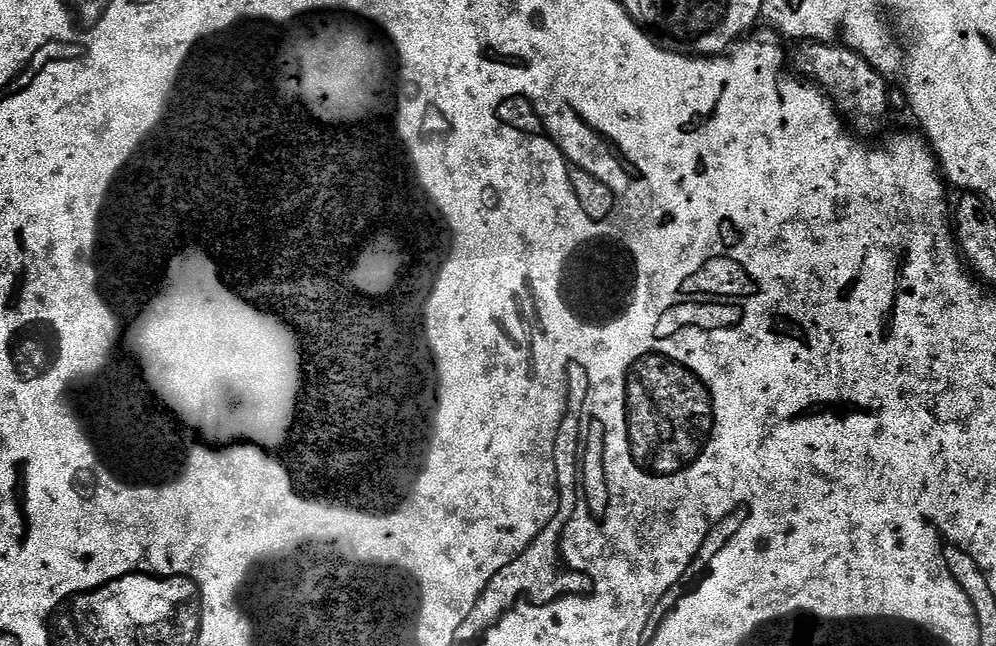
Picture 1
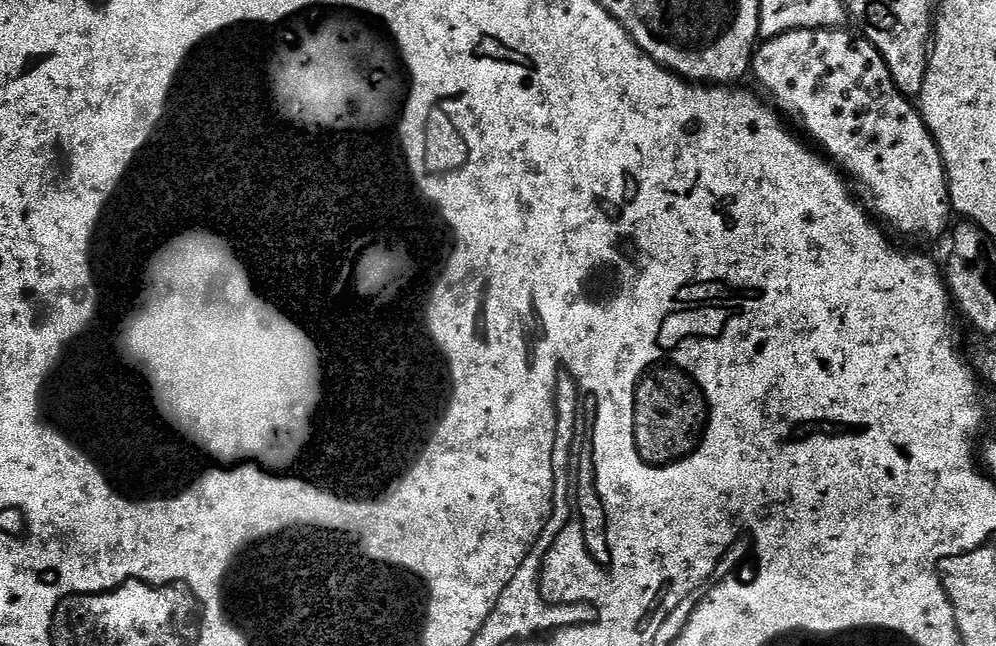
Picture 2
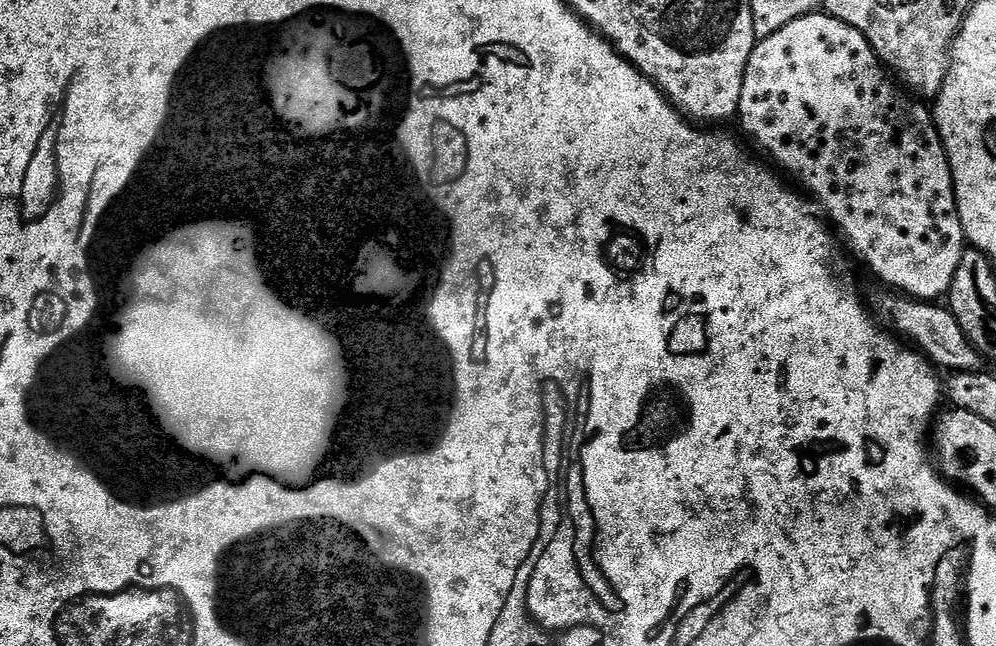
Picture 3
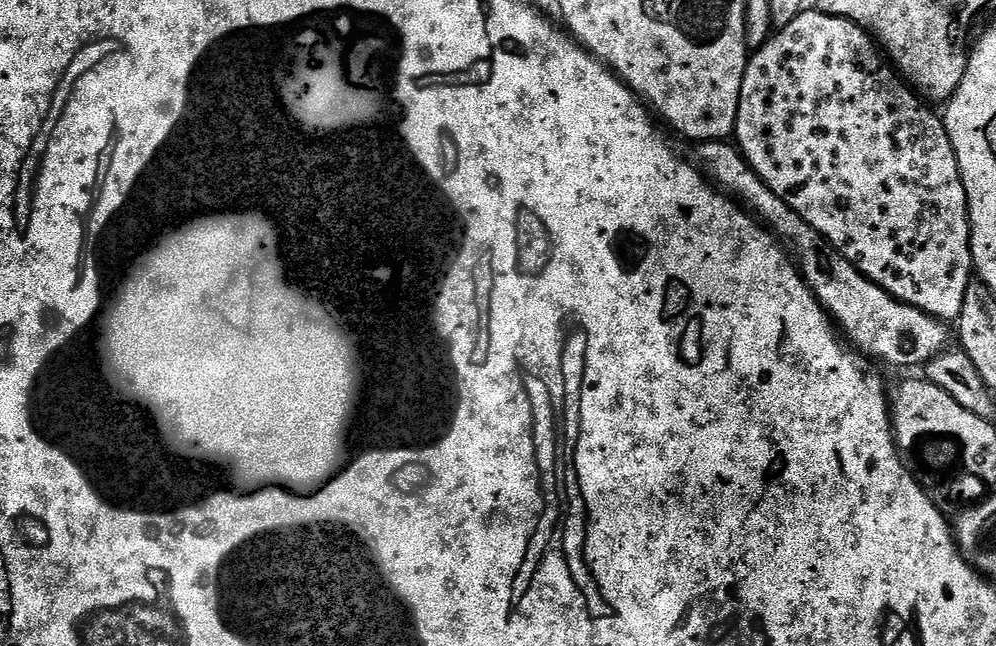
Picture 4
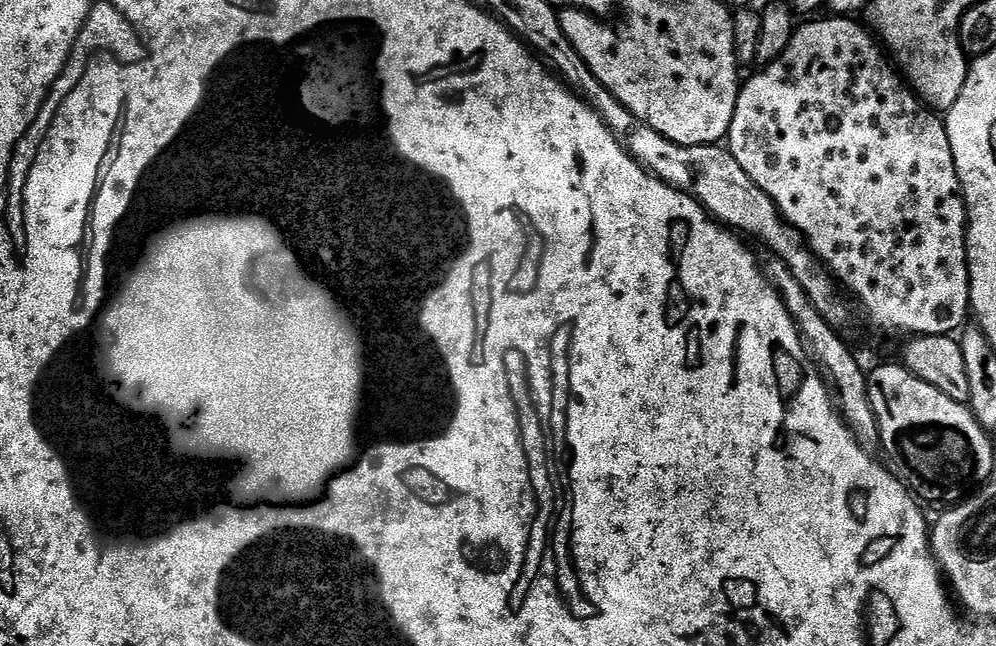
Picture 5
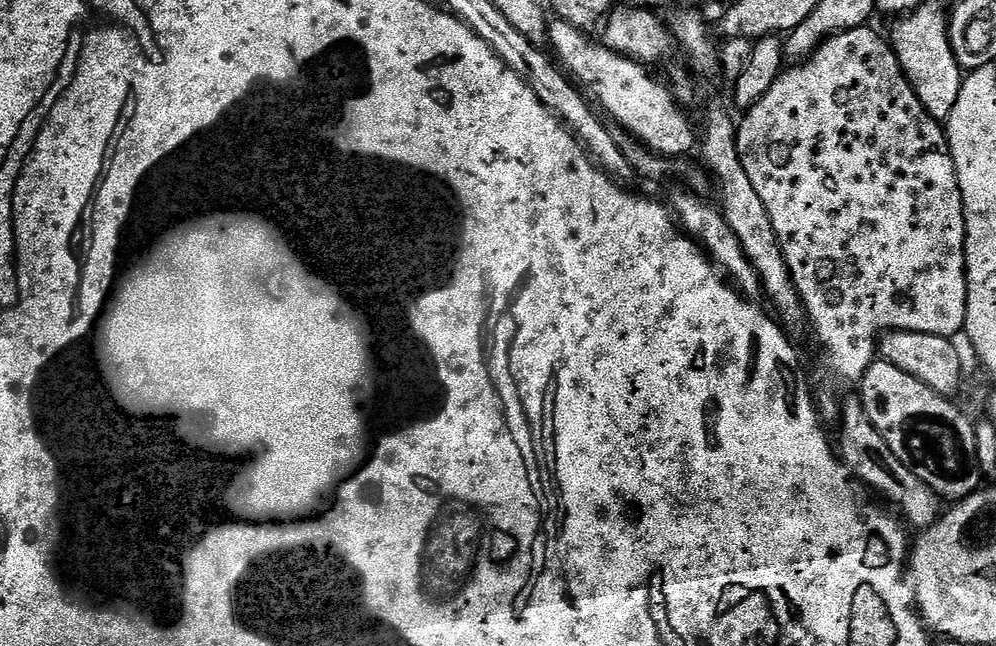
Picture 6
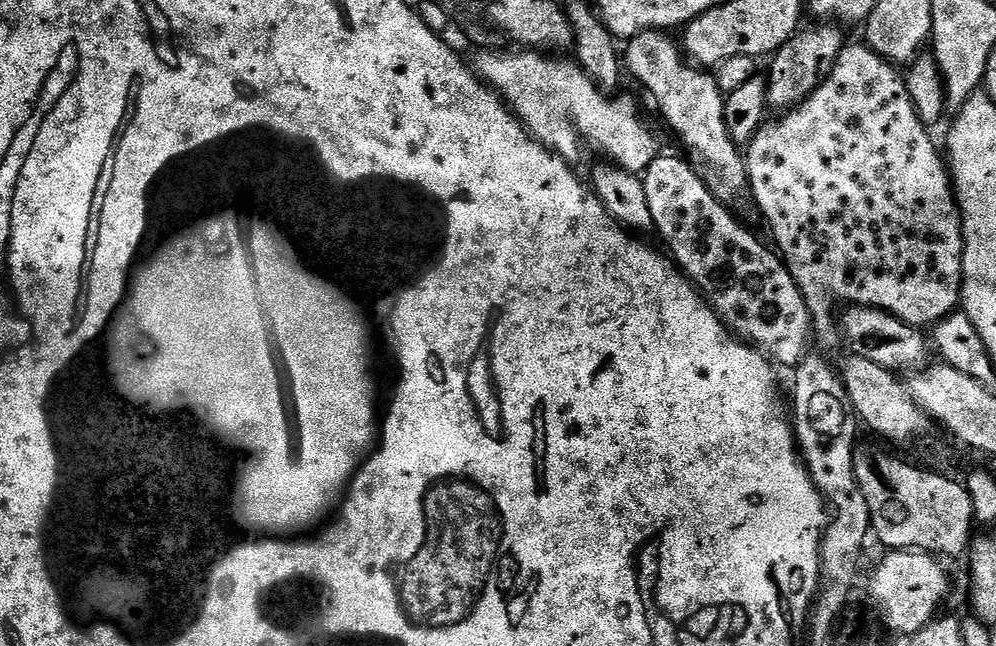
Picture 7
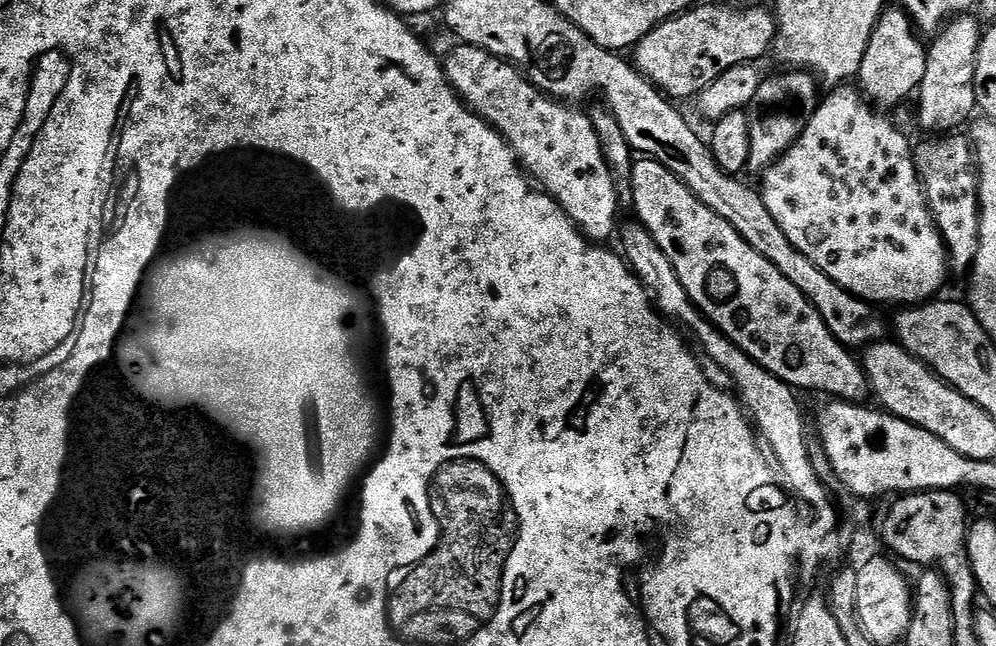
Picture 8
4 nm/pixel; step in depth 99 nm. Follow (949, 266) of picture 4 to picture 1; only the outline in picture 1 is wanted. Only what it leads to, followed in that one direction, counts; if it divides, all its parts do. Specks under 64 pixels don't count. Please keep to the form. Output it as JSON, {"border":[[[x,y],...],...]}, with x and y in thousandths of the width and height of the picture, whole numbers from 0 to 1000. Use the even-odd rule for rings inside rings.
{"border":[[[807,65],[800,74],[803,76],[799,80],[799,99],[797,93],[798,110],[814,121],[828,139],[839,136],[837,153],[844,175],[856,193],[859,190],[864,198],[864,201],[862,200],[864,206],[876,204],[887,189],[888,178],[892,173],[893,125],[885,118],[884,110],[869,90],[863,87],[858,74],[848,74],[846,68],[822,65]]]}

